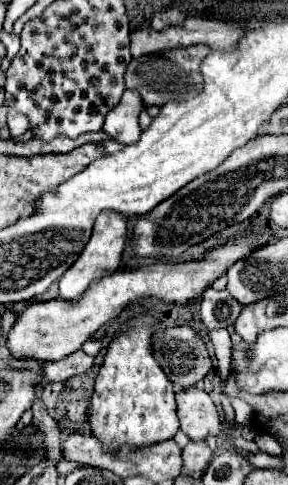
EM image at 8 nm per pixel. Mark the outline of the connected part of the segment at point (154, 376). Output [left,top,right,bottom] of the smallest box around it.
[91,315,177,449]

